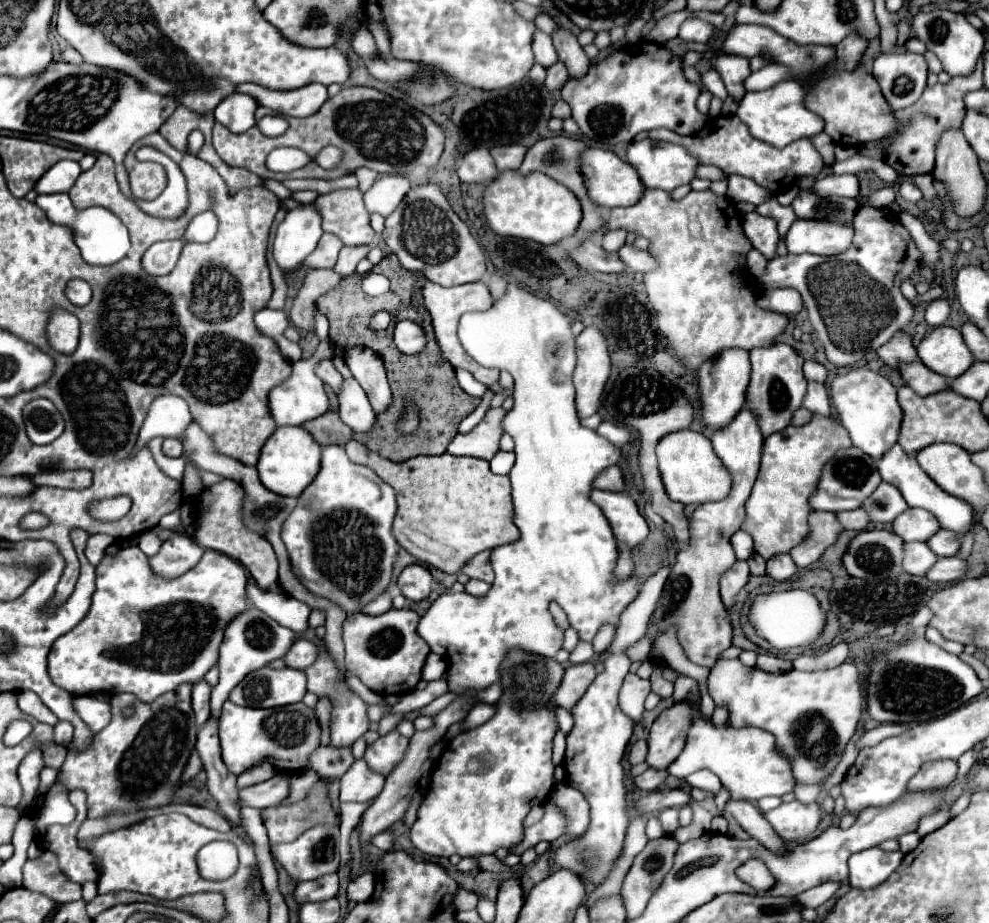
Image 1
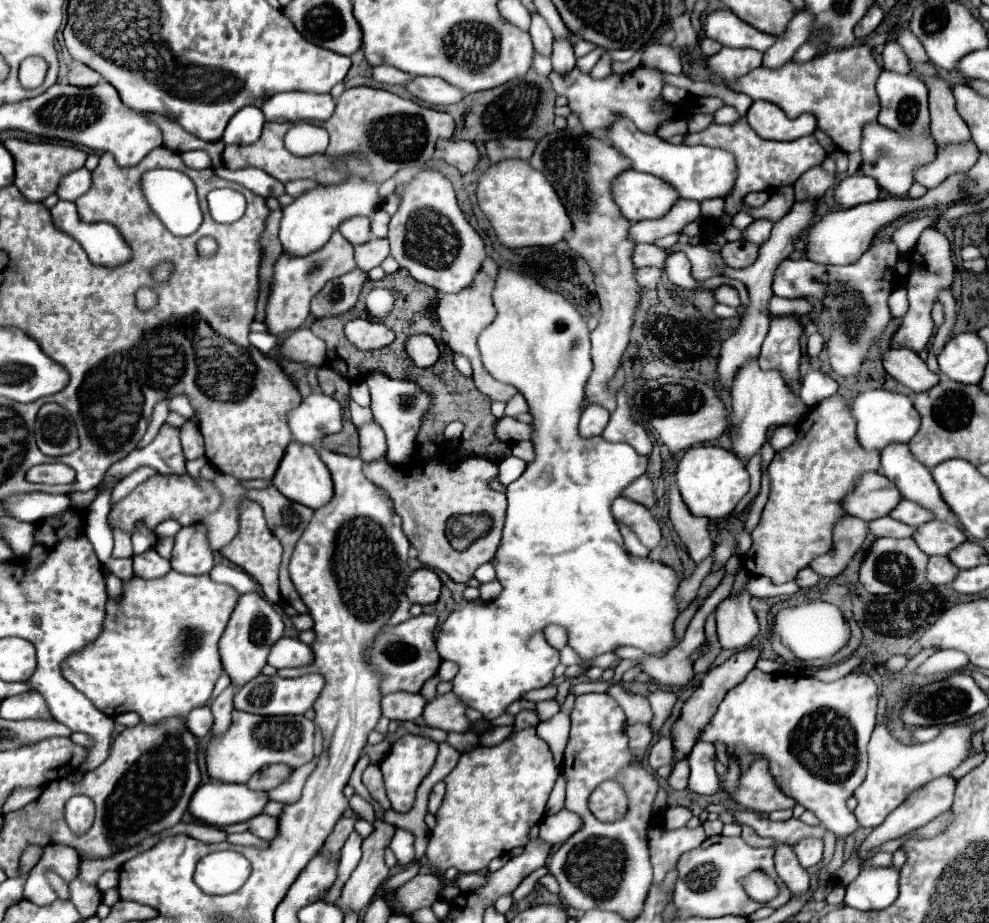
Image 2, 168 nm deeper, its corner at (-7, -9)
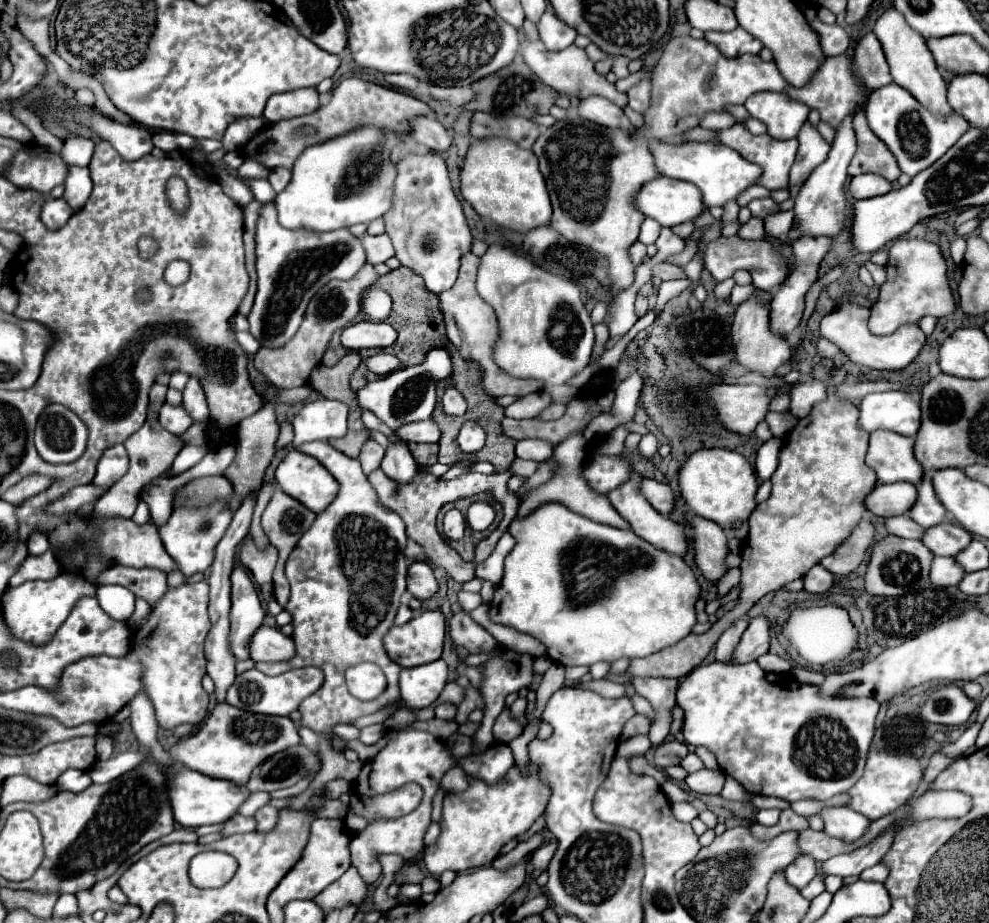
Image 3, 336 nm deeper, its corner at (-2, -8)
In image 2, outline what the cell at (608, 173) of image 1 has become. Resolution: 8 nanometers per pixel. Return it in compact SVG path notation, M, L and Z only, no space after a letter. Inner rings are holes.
M636 170L620 174L612 186L612 192L616 204L630 222L662 218L680 200L674 186L668 186L668 182L652 174Z

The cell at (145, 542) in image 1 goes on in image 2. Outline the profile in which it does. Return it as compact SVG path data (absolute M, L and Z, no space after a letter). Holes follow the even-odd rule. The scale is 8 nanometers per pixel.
M152 548L144 554L138 554L132 558L134 560L134 576L140 576L144 580L152 580L152 578L162 578L164 574L168 574L170 562L164 560L162 556L158 556L158 552Z

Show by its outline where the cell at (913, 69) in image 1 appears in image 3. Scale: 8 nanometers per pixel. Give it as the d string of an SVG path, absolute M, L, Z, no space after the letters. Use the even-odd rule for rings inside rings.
M897 83L883 85L875 89L869 95L869 103L865 107L869 127L873 133L885 141L885 145L891 149L891 153L897 157L897 163L903 173L909 177L915 177L923 169L931 167L937 159L941 159L959 139L961 135L969 129L967 121L959 115L955 117L935 117L919 101L903 87Z

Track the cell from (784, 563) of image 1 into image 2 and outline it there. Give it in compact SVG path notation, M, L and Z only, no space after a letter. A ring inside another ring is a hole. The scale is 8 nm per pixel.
M804 568L804 570L800 570L798 576L796 576L796 584L798 584L800 588L810 588L810 586L816 586L818 582L820 582L820 576L818 576L812 568Z

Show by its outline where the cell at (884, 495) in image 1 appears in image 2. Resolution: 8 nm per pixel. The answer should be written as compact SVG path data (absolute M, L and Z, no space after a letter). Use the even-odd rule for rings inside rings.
M902 500L902 502L890 512L890 516L896 518L896 520L900 520L900 522L904 522L904 524L908 524L908 526L914 526L914 528L918 528L918 526L924 524L924 522L934 520L934 514L932 514L928 508L916 504L916 502L912 502L912 500Z

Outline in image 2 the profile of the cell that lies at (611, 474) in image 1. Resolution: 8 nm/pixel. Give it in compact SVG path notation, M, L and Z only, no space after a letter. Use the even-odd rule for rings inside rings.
M640 476L638 480L634 480L622 494L624 494L624 498L630 498L630 500L634 500L638 504L644 504L646 508L656 506L654 486L652 486L652 480L648 476Z

